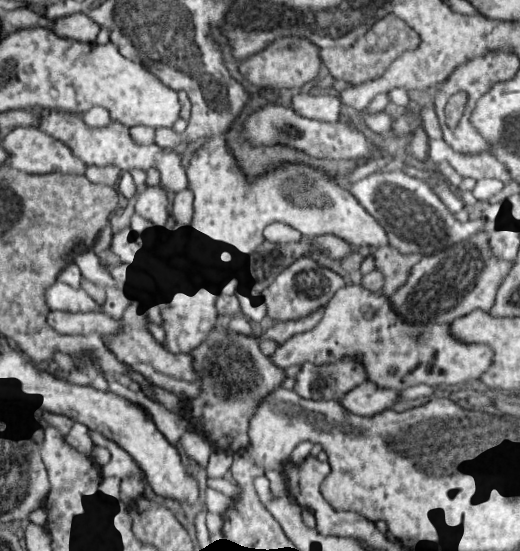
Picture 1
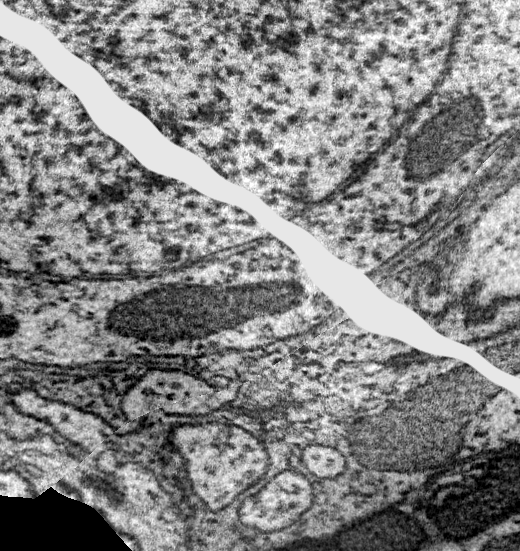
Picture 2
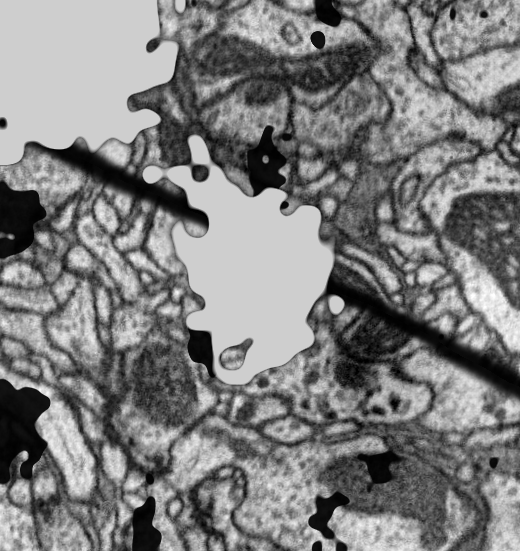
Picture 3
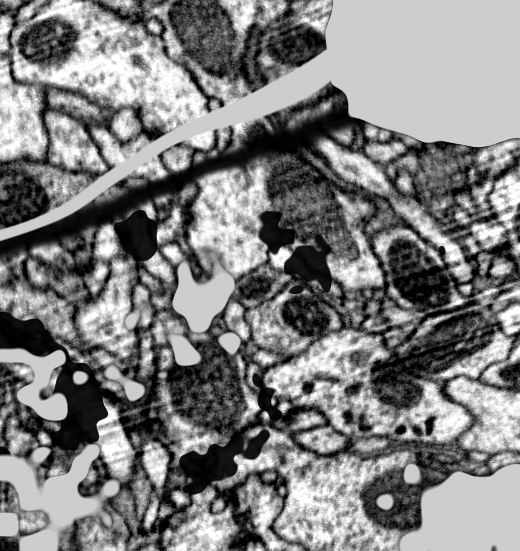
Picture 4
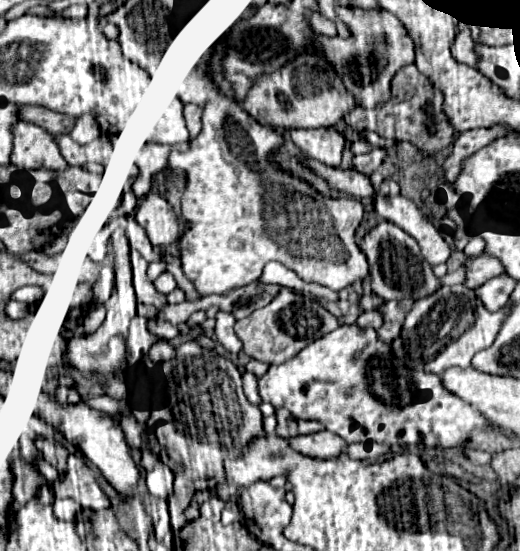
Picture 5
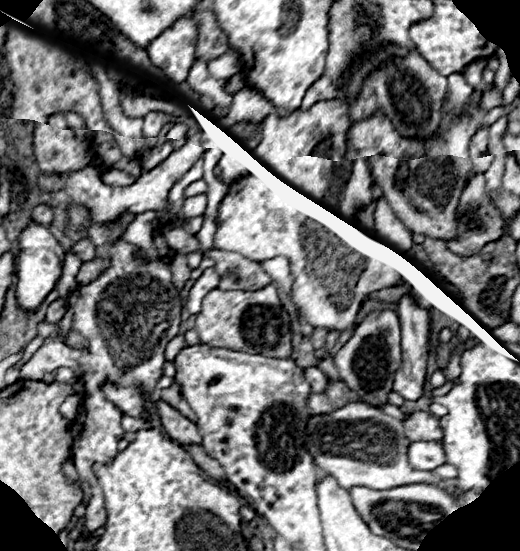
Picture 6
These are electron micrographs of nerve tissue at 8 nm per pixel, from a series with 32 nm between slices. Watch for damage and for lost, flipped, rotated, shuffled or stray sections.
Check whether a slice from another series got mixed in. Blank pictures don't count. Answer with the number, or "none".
2

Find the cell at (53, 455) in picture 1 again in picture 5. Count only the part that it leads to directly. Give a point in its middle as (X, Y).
(35, 536)

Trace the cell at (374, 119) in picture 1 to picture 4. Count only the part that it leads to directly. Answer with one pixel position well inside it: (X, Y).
(406, 186)

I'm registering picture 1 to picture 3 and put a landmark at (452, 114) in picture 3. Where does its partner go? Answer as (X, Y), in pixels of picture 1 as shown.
(484, 35)

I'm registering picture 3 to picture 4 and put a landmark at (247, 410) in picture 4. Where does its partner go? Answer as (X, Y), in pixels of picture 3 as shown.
(203, 407)

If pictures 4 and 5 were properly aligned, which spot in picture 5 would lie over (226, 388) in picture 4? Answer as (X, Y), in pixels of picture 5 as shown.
(223, 399)

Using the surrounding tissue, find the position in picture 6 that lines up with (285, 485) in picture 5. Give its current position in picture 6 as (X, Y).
(129, 430)

